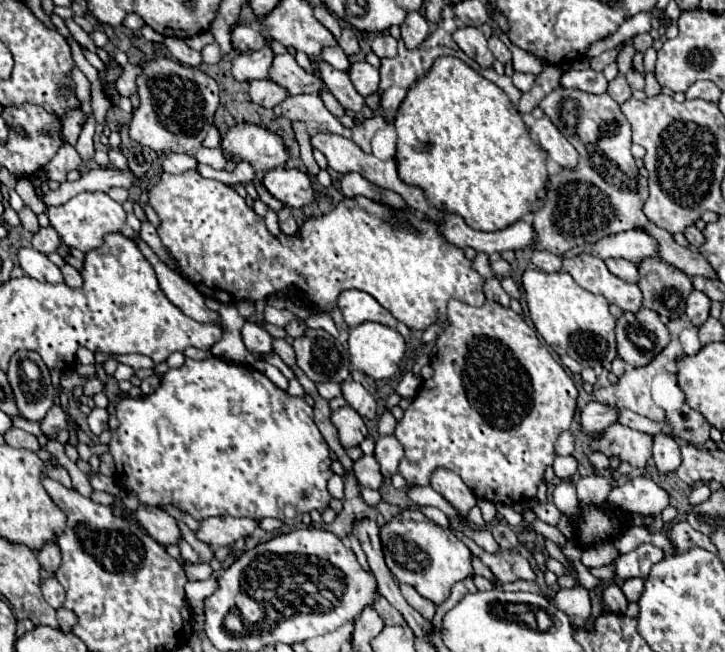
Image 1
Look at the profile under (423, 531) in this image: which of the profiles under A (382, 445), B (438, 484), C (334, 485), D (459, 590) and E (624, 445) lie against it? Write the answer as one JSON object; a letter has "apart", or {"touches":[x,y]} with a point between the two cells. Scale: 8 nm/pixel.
{"A":"apart","B":"apart","C":"apart","D":{"touches":[452,586]},"E":"apart"}

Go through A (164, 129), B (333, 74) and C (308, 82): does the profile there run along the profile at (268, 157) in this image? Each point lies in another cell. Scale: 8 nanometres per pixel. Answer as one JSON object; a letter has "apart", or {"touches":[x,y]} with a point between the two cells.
{"A":{"touches":[223,153]},"B":"apart","C":"apart"}

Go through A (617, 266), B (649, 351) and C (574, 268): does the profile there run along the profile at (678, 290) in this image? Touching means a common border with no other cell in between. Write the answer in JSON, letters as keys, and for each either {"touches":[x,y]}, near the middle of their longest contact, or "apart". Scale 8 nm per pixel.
{"A":{"touches":[637,273]},"B":{"touches":[655,312]},"C":{"touches":[641,293]}}

